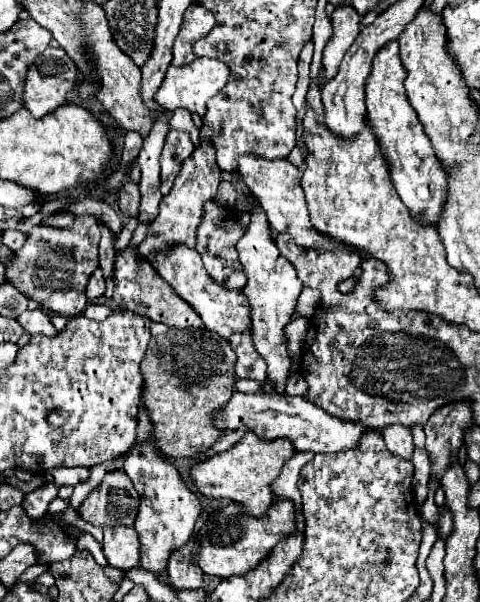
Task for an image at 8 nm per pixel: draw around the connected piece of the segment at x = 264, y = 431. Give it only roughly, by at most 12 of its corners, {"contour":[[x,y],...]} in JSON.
{"contour":[[237,392],[217,428],[241,424],[295,450],[349,450],[367,430],[301,396]]}

